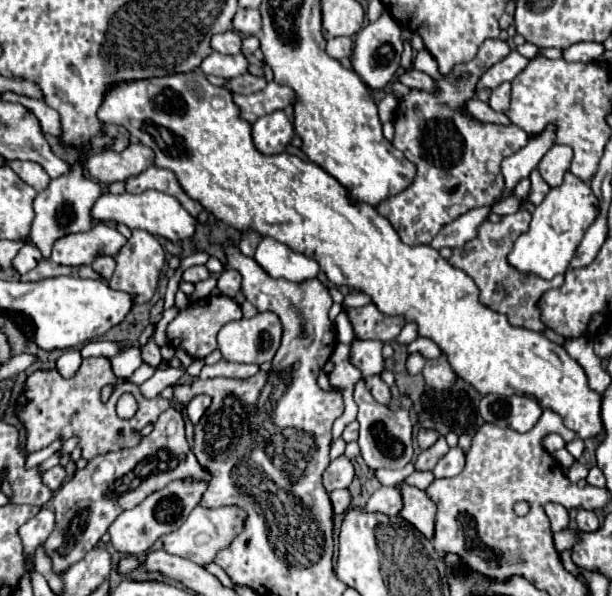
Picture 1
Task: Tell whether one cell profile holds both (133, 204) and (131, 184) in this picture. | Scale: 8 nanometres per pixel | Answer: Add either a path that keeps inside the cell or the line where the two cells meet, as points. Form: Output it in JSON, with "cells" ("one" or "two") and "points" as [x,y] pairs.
{"cells":"two","points":[[127,192],[138,194],[144,193],[147,190],[156,190],[167,193],[172,197],[176,197],[182,204],[182,207],[192,217],[196,218]]}

